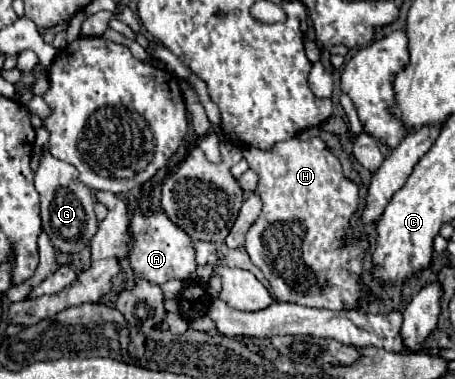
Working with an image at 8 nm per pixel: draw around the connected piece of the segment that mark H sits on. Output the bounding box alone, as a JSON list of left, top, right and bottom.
[243,137,377,309]

